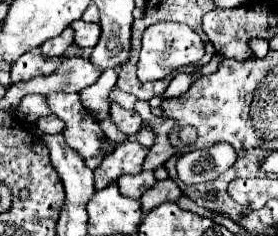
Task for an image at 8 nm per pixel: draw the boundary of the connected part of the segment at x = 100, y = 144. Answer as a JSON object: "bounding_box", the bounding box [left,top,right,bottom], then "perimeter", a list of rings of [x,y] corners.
{"bounding_box":[48,93,114,159],"perimeter":[[[54,93],[48,95],[48,107],[54,115],[58,115],[66,127],[64,137],[70,147],[74,147],[84,159],[96,155],[98,151],[110,153],[114,149],[114,143],[106,143],[106,137],[98,125],[98,121],[84,109],[78,93]]]}

